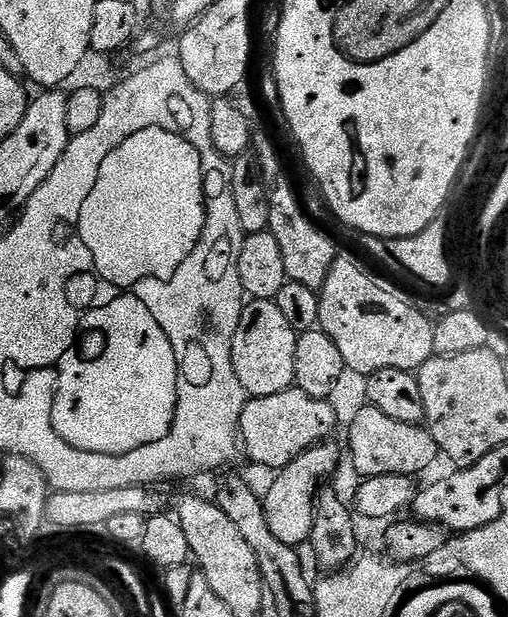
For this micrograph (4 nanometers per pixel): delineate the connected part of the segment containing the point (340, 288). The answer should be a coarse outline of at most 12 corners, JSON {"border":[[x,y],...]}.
{"border":[[353,254],[319,291],[319,328],[360,376],[417,369],[433,327]]}

